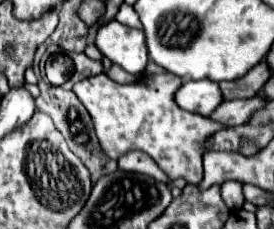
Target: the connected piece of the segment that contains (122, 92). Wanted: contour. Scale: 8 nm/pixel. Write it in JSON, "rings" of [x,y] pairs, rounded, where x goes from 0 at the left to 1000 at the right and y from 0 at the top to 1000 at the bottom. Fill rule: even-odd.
{"rings":[[[365,319],[277,362],[263,397],[321,476],[343,572],[394,686],[431,694],[474,659],[518,659],[555,686],[620,782],[672,773],[686,799],[723,799],[737,790],[737,633],[752,598],[832,563],[832,546],[657,476],[635,441],[635,406],[657,380],[664,345],[628,319],[518,328],[496,362],[467,371],[438,371]]]}

